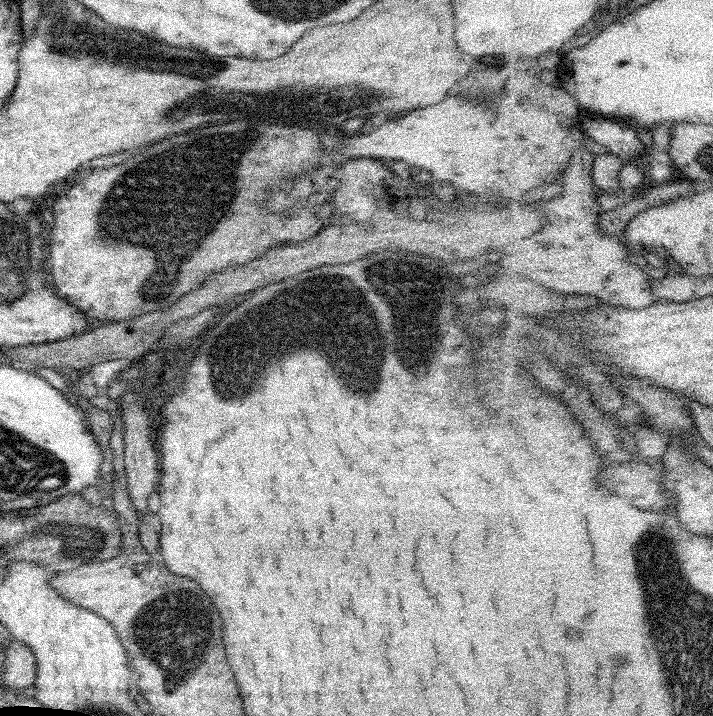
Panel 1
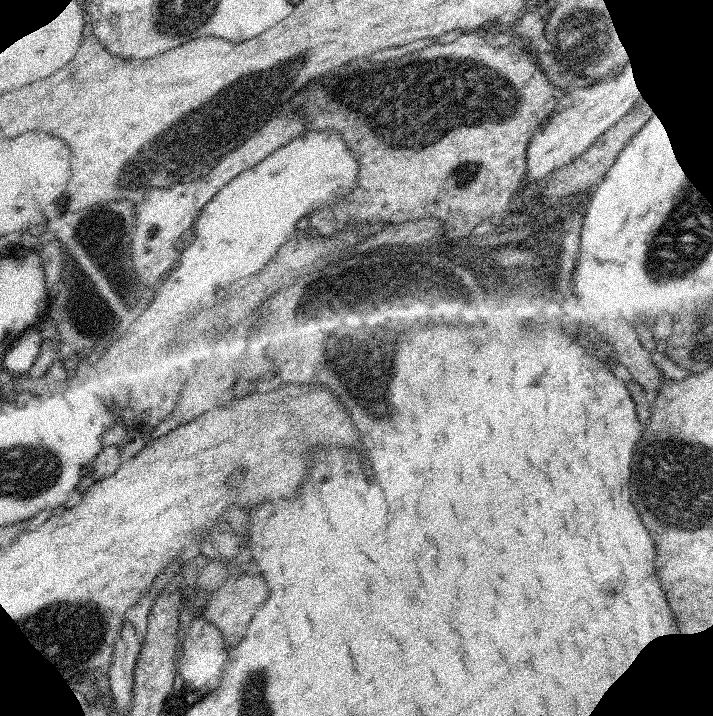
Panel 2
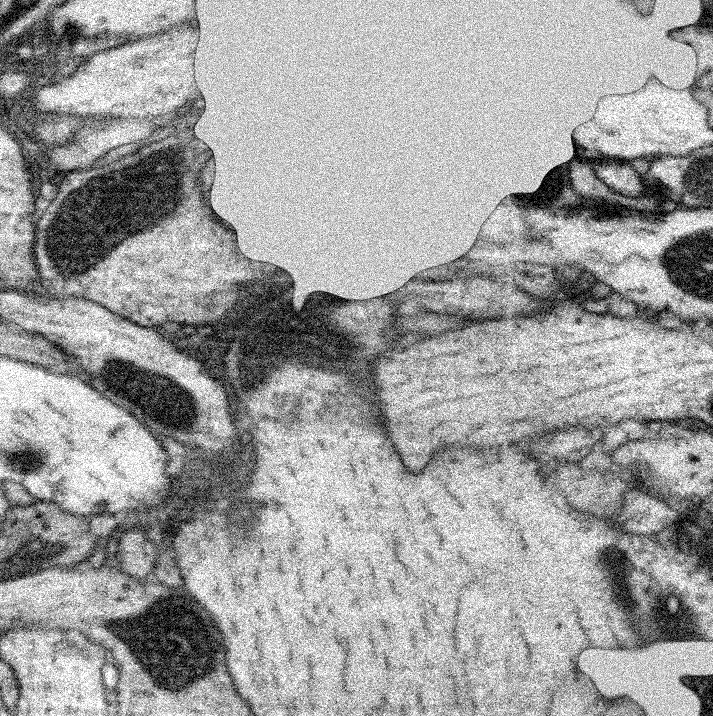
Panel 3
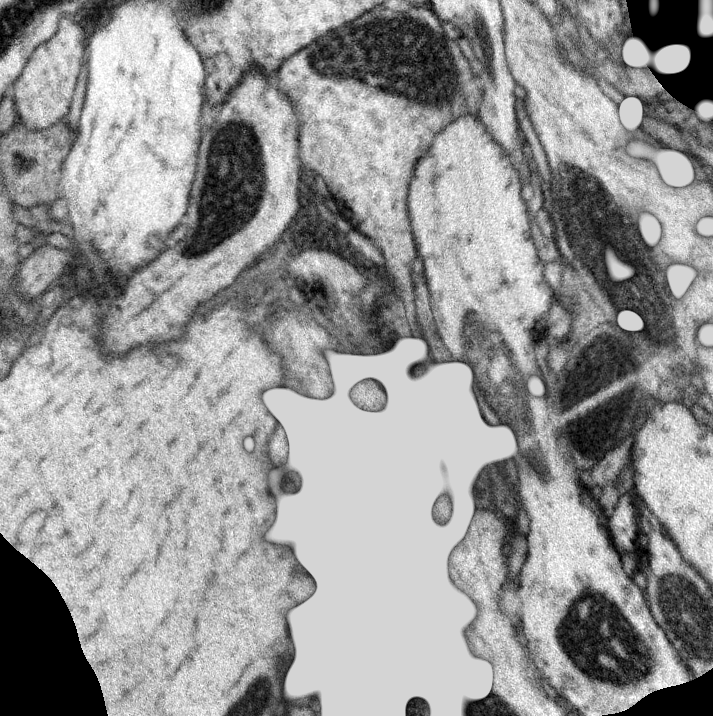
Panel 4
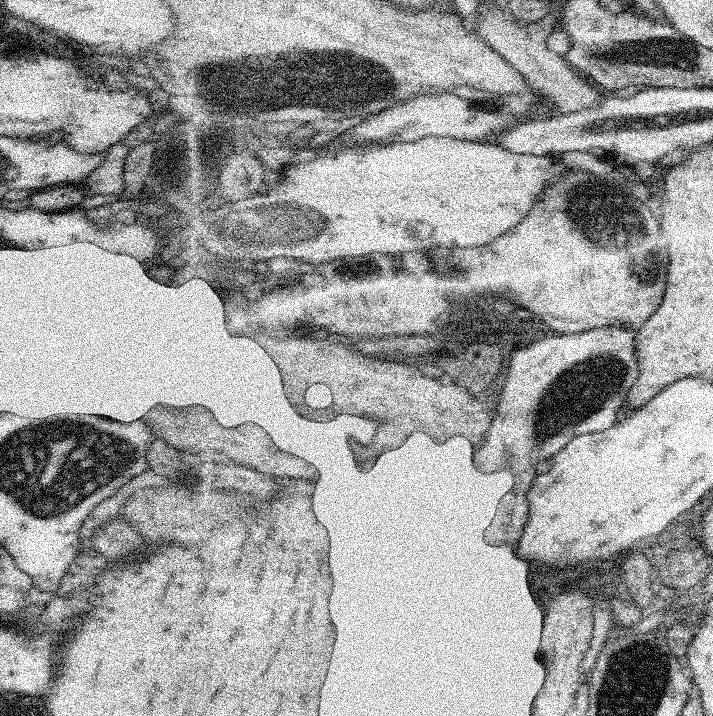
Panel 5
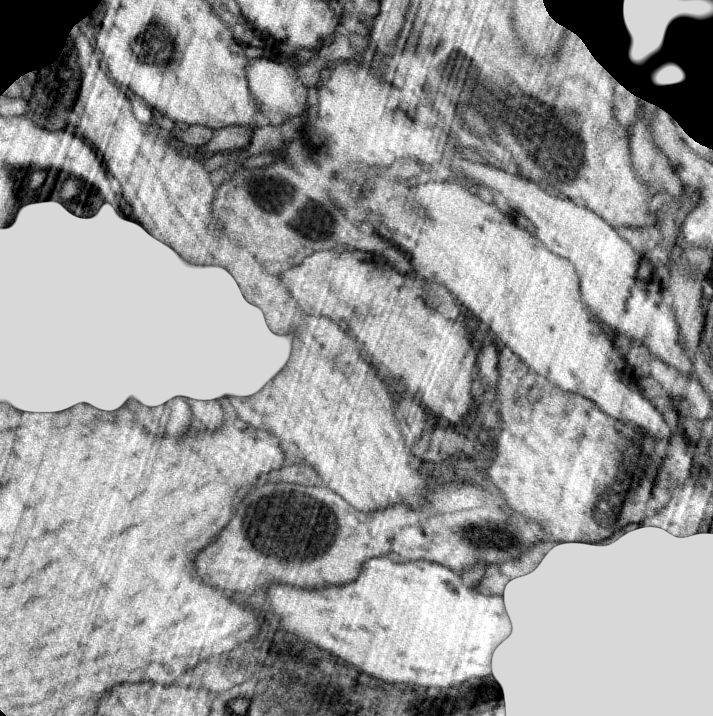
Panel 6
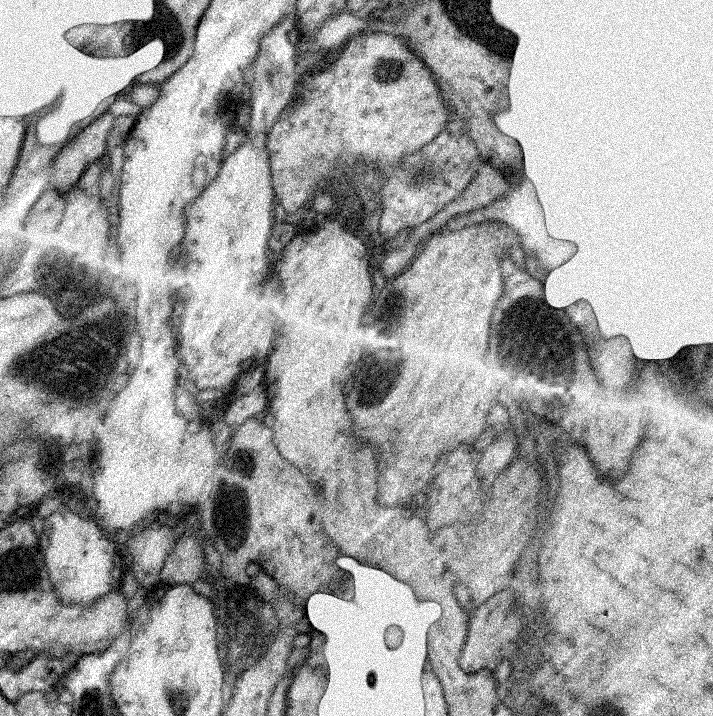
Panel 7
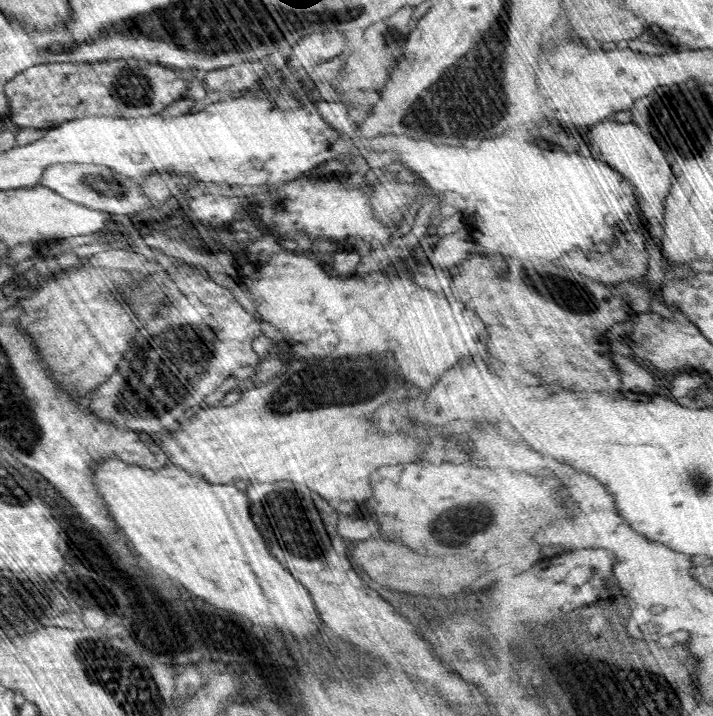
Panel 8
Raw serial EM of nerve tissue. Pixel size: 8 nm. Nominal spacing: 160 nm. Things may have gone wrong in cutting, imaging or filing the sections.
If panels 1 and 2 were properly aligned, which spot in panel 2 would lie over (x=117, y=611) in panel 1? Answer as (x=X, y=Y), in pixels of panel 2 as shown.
(x=709, y=431)

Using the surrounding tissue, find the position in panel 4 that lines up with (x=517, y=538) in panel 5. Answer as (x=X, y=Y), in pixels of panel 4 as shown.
(x=114, y=301)

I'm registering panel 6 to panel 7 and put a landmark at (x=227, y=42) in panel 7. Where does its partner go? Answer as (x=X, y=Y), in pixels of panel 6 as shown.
(x=689, y=399)

